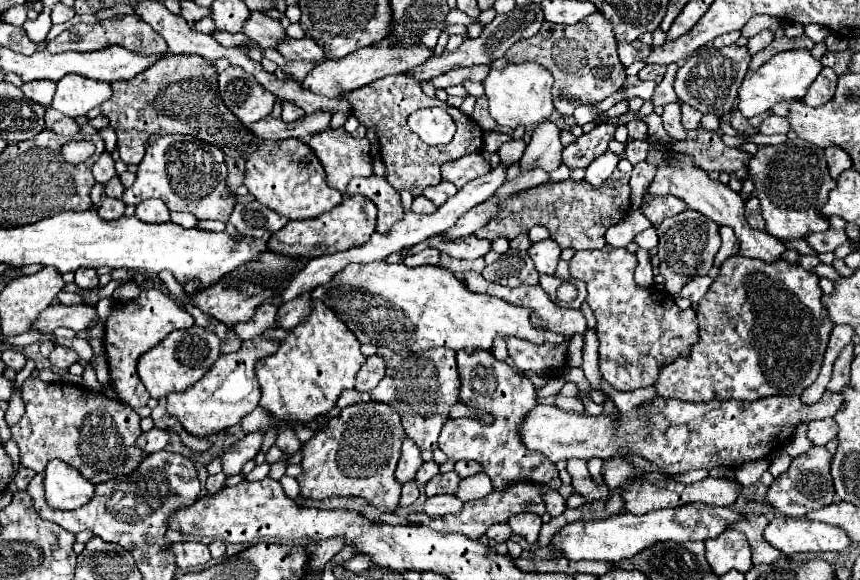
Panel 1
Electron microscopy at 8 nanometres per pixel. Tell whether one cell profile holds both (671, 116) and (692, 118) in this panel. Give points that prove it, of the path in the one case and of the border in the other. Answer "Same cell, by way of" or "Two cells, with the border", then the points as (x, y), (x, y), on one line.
Two cells, with the border (681, 103), (681, 122), (683, 123), (683, 126), (688, 130)

